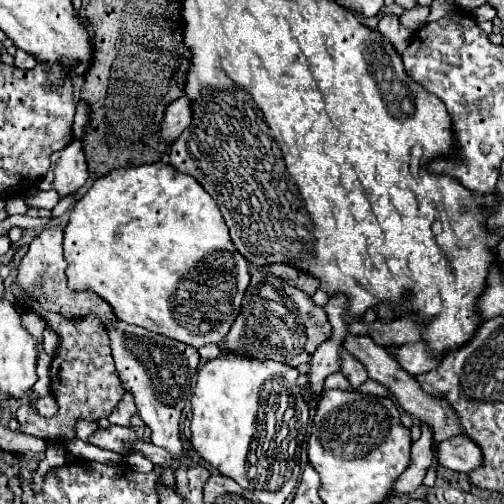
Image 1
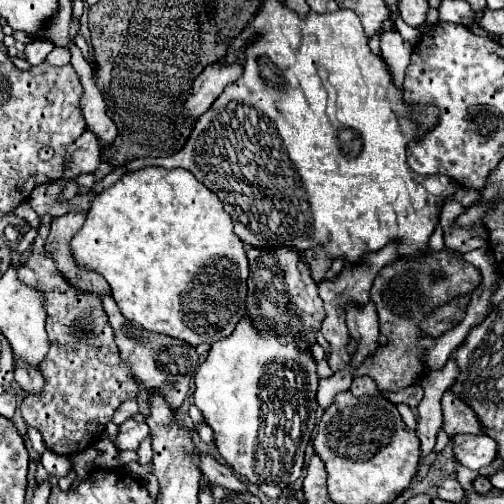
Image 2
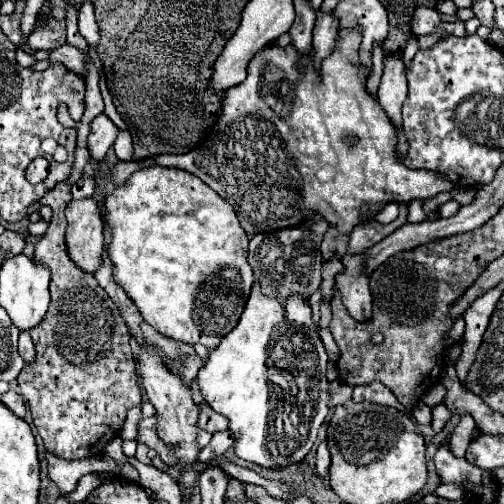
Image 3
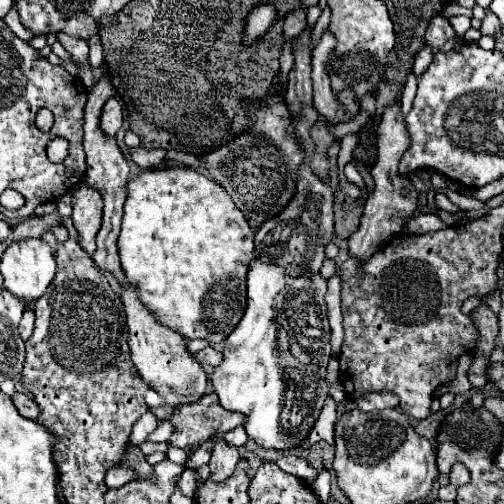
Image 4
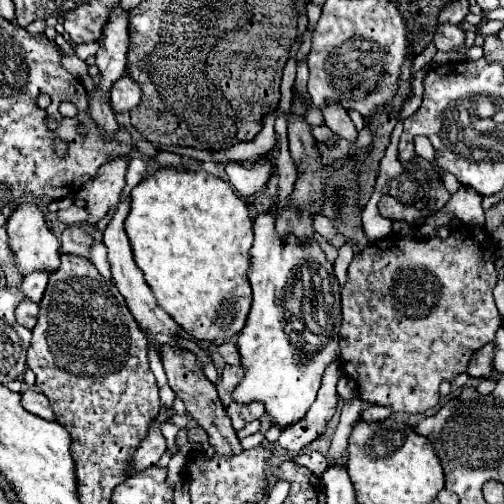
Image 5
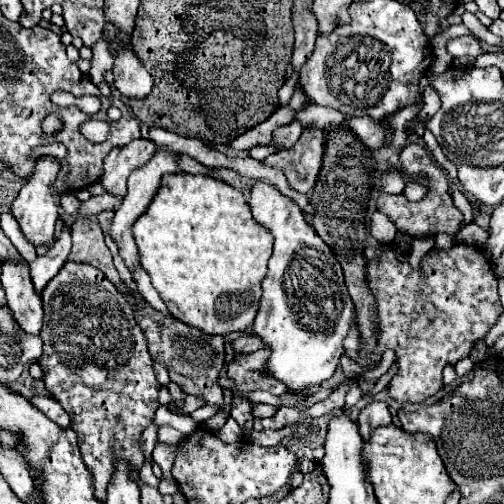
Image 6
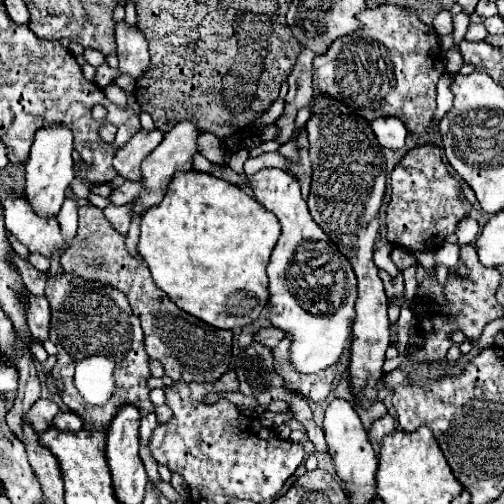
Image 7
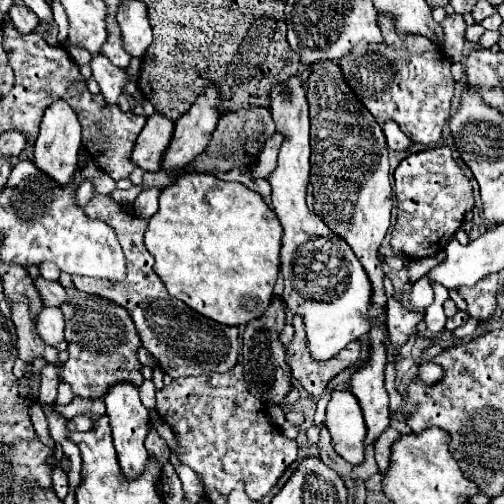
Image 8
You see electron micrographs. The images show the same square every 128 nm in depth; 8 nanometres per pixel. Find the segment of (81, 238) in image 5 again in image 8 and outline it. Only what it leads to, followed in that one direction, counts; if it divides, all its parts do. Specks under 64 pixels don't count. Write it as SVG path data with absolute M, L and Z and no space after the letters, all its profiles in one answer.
M94 196L86 206L84 212L92 220L106 222L118 236L118 242L124 250L128 272L126 280L122 282L110 282L100 278L88 278L88 276L72 276L72 282L78 290L104 296L124 308L132 314L136 328L140 332L142 346L156 358L158 366L164 374L172 378L180 376L200 376L208 372L228 372L236 366L238 360L238 328L222 326L218 322L212 322L198 312L190 310L182 300L172 298L162 280L154 272L154 256L144 246L144 228L146 220L138 218L130 210L126 210L122 204L110 200L108 196Z

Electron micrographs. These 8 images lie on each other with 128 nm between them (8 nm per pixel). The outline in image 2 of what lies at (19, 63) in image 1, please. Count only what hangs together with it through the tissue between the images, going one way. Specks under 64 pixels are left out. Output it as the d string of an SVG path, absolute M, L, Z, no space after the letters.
M34 40L34 42L26 44L26 50L24 50L26 62L28 62L30 66L42 64L42 62L46 60L46 56L50 54L52 48L54 48L54 44L52 44L50 40Z

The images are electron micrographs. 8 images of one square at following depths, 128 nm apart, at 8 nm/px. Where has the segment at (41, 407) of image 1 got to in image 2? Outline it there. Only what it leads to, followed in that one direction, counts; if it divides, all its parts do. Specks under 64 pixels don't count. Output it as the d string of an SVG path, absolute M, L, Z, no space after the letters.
M20 364L14 372L14 382L26 392L26 394L40 394L44 390L44 378L38 368L28 368L26 364Z

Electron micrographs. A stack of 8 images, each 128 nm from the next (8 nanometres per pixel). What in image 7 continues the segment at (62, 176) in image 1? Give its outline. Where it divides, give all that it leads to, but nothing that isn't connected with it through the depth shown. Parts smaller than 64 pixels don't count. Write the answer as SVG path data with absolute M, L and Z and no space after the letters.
M124 22L116 26L116 44L118 44L118 68L120 74L128 74L138 80L148 70L148 42L138 28L128 28Z

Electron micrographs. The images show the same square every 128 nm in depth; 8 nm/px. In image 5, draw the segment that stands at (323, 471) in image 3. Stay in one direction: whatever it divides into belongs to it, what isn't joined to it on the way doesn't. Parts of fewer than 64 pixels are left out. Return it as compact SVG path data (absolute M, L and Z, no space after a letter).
M332 362L322 376L322 386L318 392L316 402L308 410L306 420L300 420L300 424L294 424L292 428L284 428L278 439L280 446L292 452L300 452L304 446L308 446L312 440L322 436L328 428L328 420L336 412L338 394L336 384L342 376L340 362Z

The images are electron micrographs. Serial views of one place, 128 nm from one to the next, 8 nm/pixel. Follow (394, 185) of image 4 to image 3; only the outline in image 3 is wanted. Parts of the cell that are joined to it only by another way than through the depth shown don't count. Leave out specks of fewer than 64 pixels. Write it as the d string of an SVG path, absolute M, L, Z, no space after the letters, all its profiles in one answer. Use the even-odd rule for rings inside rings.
M388 54L384 56L384 74L382 82L378 88L378 102L384 108L384 112L390 116L394 126L398 128L398 154L400 158L408 150L404 134L402 134L402 124L400 124L400 108L406 100L408 94L408 84L406 84L406 72L404 72L404 62L400 54ZM346 254L342 258L346 272L336 276L336 288L342 294L348 314L358 322L368 322L372 318L372 296L368 288L368 276L356 276L356 264L360 264L360 256L362 254Z

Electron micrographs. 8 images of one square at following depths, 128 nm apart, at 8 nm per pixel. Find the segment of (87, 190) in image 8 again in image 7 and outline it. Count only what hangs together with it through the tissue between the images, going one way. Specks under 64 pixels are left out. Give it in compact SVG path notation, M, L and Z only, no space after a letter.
M74 198L64 200L62 210L58 214L58 224L62 230L62 236L68 240L72 240L76 236L76 228L78 228L78 204Z

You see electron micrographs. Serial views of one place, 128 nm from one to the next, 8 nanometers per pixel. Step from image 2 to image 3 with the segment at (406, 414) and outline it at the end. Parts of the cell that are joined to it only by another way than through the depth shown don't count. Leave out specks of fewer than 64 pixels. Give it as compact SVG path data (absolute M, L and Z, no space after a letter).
M370 382L370 384L362 384L362 386L356 386L354 388L354 394L352 398L356 402L374 402L374 404L384 404L384 406L394 406L394 408L400 408L402 404L396 400L396 396L392 396L392 392L388 392L388 388L380 382Z

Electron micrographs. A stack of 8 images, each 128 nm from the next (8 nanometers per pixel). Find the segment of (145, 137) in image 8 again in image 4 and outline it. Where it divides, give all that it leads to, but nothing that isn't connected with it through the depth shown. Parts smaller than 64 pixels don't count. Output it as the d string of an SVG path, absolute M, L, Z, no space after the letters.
M86 184L72 194L72 220L80 236L80 246L88 256L96 252L96 234L102 224L102 200Z

